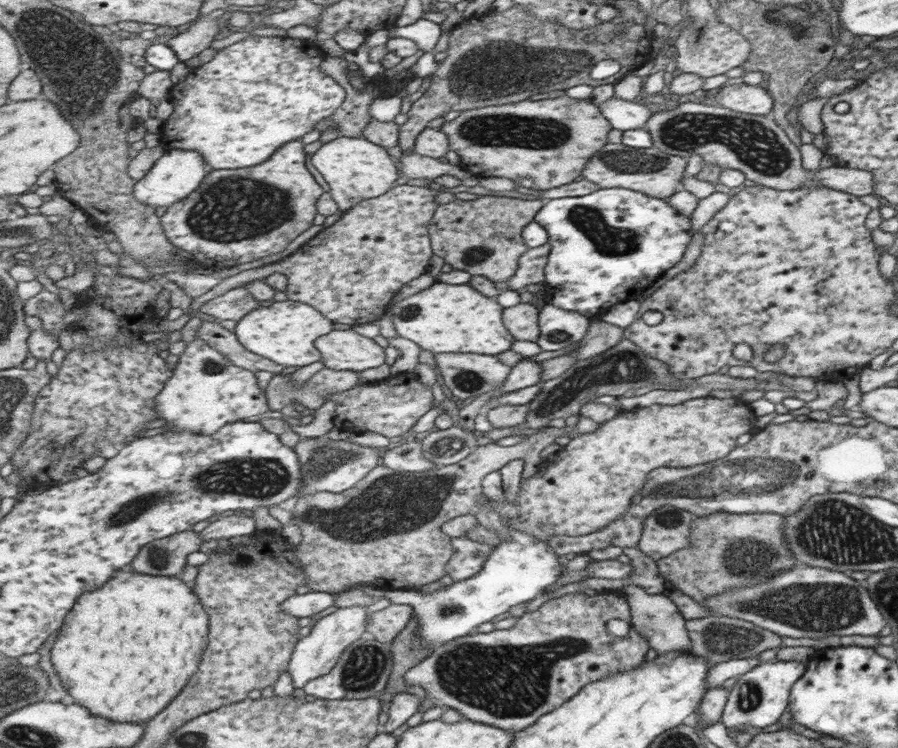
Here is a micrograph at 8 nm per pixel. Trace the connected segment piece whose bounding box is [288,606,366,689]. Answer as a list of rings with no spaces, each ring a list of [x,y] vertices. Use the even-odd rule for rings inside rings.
[[[359,606],[337,609],[335,612],[320,618],[309,634],[298,642],[292,661],[288,666],[295,688],[304,689],[310,680],[329,674],[347,647],[355,640],[363,637],[365,624],[365,607]]]

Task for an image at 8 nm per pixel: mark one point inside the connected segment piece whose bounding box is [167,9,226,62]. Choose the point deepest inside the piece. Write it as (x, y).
(192, 40)

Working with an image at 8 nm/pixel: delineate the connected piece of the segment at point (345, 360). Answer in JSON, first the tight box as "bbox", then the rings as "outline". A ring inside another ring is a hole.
{"bbox":[317,330,383,373],"outline":[[[335,330],[317,340],[324,366],[332,370],[360,373],[383,364],[383,350],[369,338],[349,330]]]}

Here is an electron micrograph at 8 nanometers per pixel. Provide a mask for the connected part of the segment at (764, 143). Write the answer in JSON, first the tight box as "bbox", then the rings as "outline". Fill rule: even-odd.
{"bbox":[644,101,875,196],"outline":[[[687,101],[673,104],[668,110],[651,115],[644,126],[653,148],[657,148],[661,155],[673,154],[688,160],[691,154],[699,154],[707,164],[742,172],[755,185],[772,187],[775,190],[823,185],[857,196],[873,195],[875,189],[875,179],[866,170],[835,166],[805,170],[799,164],[797,148],[789,142],[783,130],[775,126],[771,116],[741,114],[713,102]]]}

